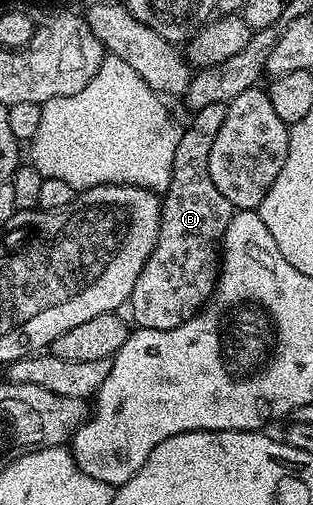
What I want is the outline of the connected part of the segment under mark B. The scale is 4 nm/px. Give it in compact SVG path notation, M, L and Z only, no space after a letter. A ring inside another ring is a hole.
M207 104L207 108L192 115L189 127L180 131L175 148L175 160L171 164L171 184L164 190L161 198L161 223L155 248L151 256L147 256L143 272L139 272L139 280L135 280L135 288L129 297L129 303L135 306L135 323L142 330L179 328L179 324L191 320L200 312L217 287L219 247L235 209L215 188L208 172L208 157L211 153L211 144L214 143L220 125L223 124L226 107L226 104Z

